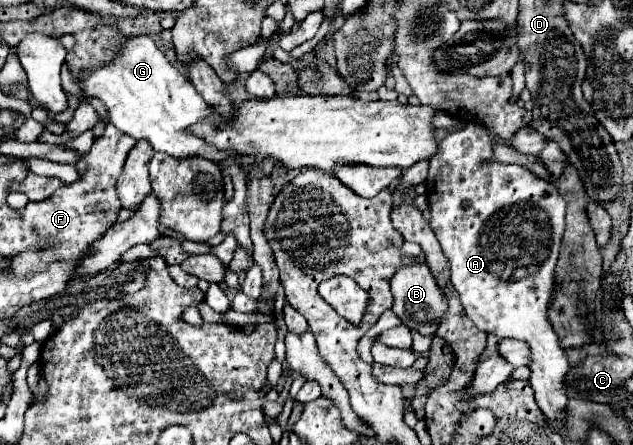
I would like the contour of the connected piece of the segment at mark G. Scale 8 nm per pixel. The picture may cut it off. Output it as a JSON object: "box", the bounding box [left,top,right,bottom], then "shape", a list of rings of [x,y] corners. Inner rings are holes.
{"box":[79,37,237,165],"shape":[[[127,37],[113,63],[101,65],[93,71],[81,71],[79,79],[83,93],[101,99],[109,111],[109,123],[135,139],[147,139],[155,151],[167,153],[177,161],[189,157],[203,157],[213,163],[229,165],[237,153],[233,149],[219,151],[205,139],[187,131],[193,123],[213,121],[219,127],[219,119],[213,119],[211,105],[195,91],[191,79],[181,75],[173,67],[151,37]]]}

